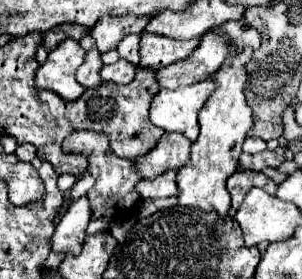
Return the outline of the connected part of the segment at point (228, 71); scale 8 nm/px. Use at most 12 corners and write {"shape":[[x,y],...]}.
{"shape":[[229,56],[177,172],[179,206],[229,216],[227,178],[251,130],[245,64]]}

